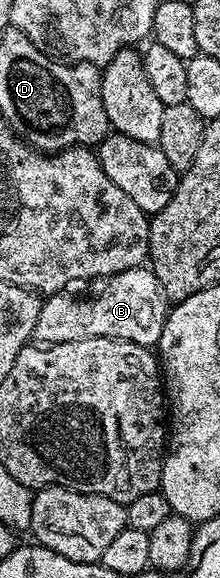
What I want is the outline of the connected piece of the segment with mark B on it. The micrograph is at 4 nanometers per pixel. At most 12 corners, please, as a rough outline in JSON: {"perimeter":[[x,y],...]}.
{"perimeter":[[154,272],[104,278],[40,304],[35,341],[155,347],[170,303]]}

